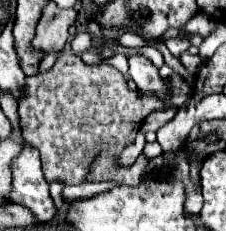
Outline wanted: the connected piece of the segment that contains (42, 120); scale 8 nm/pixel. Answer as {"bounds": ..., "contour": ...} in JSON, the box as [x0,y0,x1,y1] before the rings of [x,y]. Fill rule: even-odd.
{"bounds":[18,48,191,186],"contour":[[[65,48],[53,68],[45,74],[35,74],[27,78],[27,94],[19,102],[18,114],[24,140],[33,144],[41,152],[43,172],[45,180],[51,182],[63,182],[63,184],[81,184],[81,182],[117,182],[117,184],[129,184],[135,186],[141,182],[141,174],[147,166],[147,158],[139,156],[137,162],[131,168],[117,168],[115,156],[135,140],[135,134],[141,126],[141,122],[155,110],[165,110],[173,102],[177,102],[177,108],[181,108],[187,98],[191,98],[191,88],[183,84],[183,78],[179,74],[173,74],[167,86],[167,92],[171,92],[169,102],[161,102],[155,98],[155,94],[135,92],[129,88],[127,78],[113,68],[107,62],[87,66],[81,62],[79,56],[75,56],[69,48]]]}

